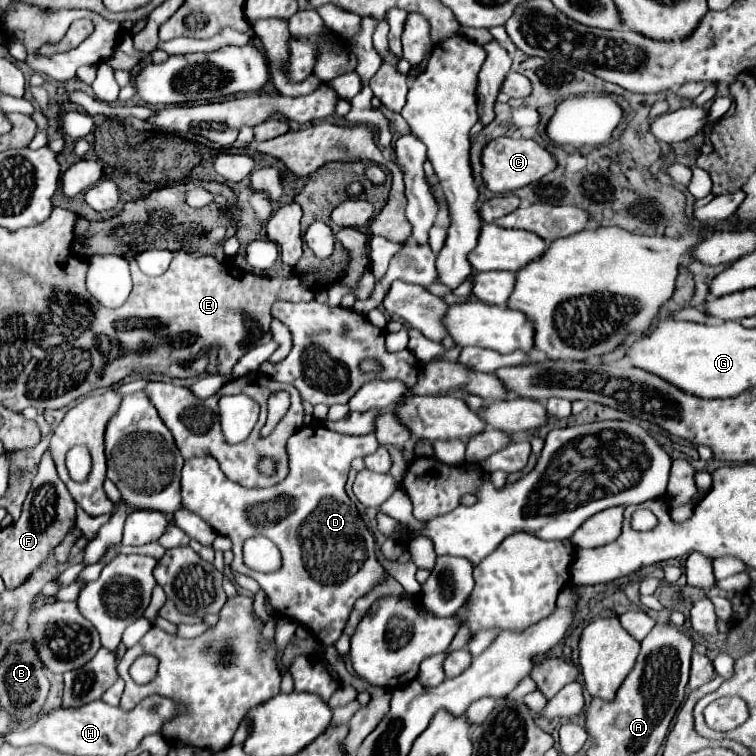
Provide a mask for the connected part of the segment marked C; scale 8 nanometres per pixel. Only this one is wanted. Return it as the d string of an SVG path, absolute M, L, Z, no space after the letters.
M497 137L485 145L481 153L481 165L483 165L481 177L483 177L485 187L493 193L509 193L533 181L539 181L543 175L553 171L555 159L537 141L521 139L521 137Z

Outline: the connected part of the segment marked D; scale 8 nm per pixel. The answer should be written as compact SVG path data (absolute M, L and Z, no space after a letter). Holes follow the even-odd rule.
M307 425L289 437L289 473L275 487L241 487L221 473L219 463L211 455L185 461L181 471L183 505L195 511L219 535L227 535L231 539L235 555L231 569L253 577L269 595L271 605L279 611L279 615L309 627L323 647L335 645L355 601L383 577L383 567L375 557L375 539L359 517L355 503L345 493L351 461L355 457L363 457L363 453L371 455L377 445L379 443L373 433L351 437L335 433L323 425ZM303 521L305 561L299 537ZM257 535L271 539L279 547L283 557L283 567L279 571L255 573L243 565L243 541Z

